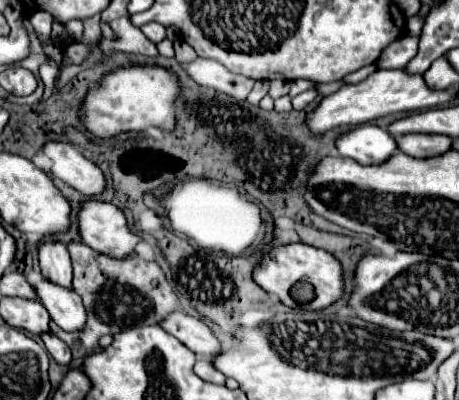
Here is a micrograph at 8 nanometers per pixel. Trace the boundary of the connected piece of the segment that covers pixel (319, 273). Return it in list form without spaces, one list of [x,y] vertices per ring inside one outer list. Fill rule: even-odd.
[[[287,244],[287,246],[271,250],[267,256],[263,256],[259,266],[255,268],[253,278],[263,290],[267,290],[269,294],[275,294],[283,304],[287,304],[291,308],[299,308],[299,310],[323,310],[323,308],[335,304],[343,296],[343,288],[345,288],[343,268],[339,262],[335,262],[335,256],[325,250],[307,246],[307,244]],[[299,280],[305,280],[315,286],[317,298],[313,302],[299,304],[291,298],[291,286]]]

